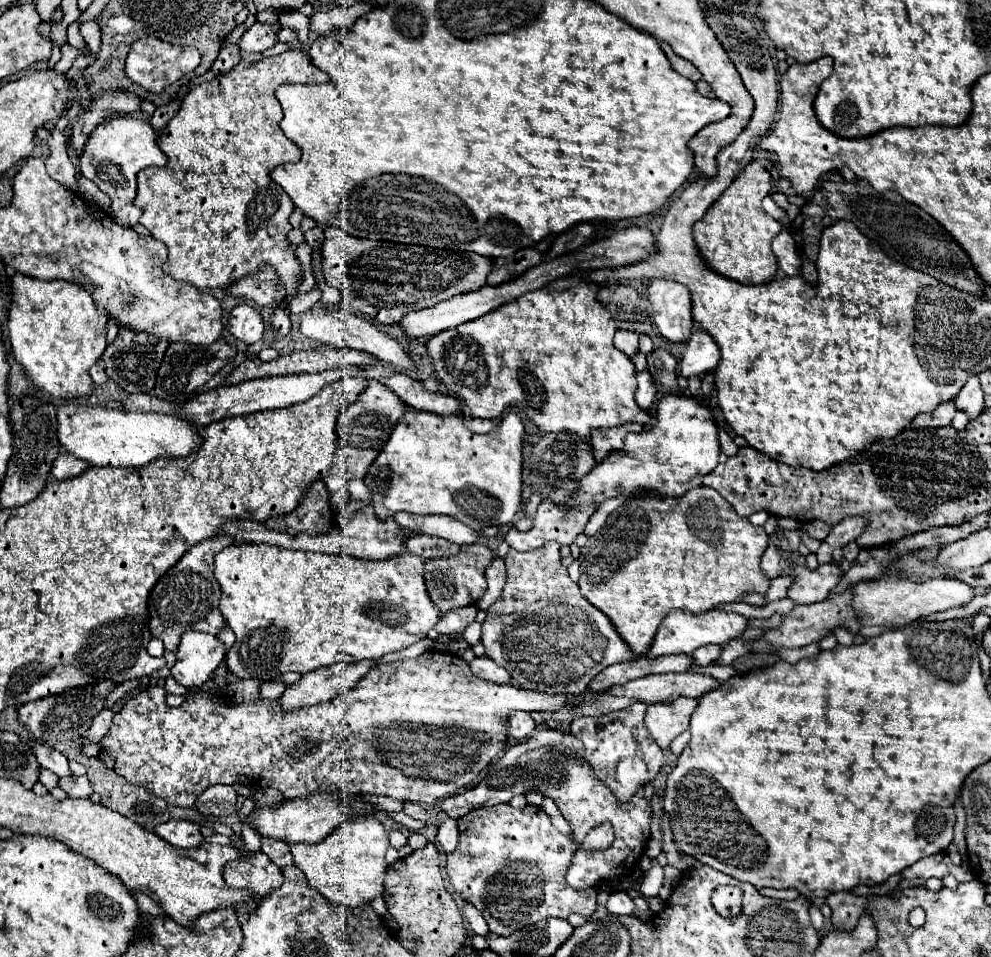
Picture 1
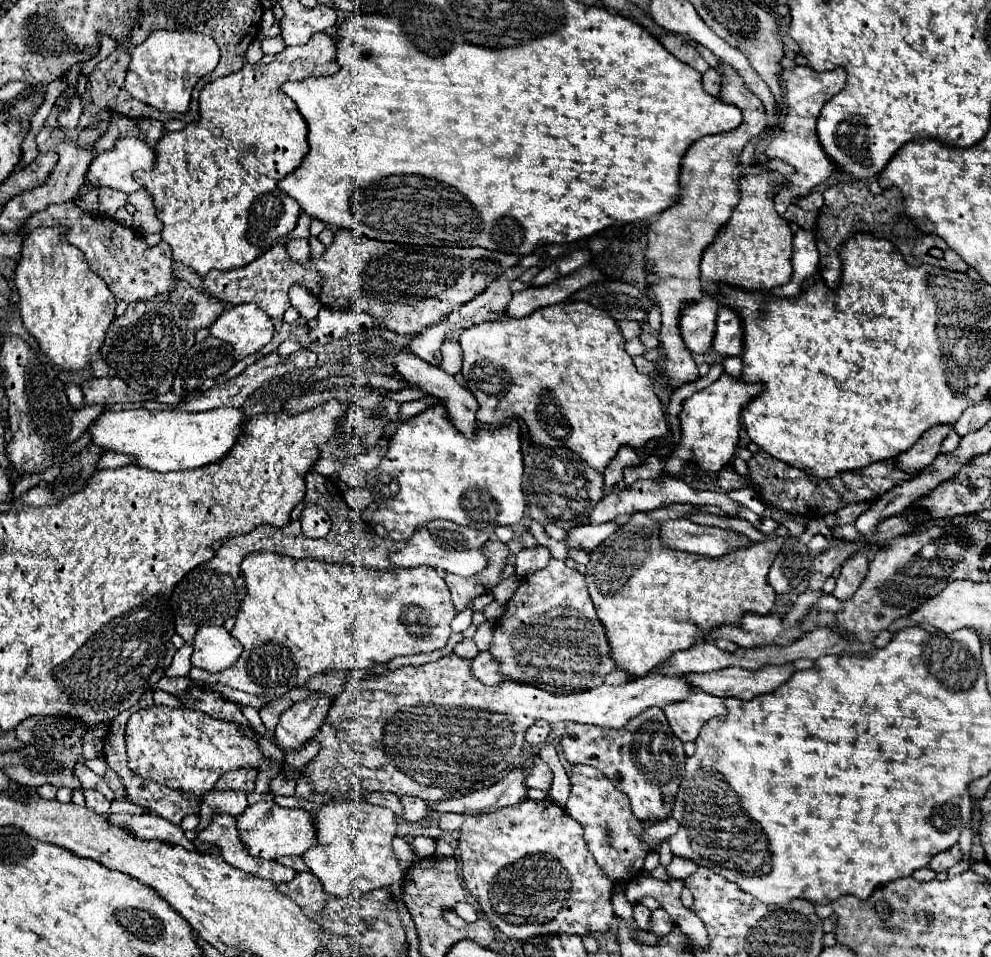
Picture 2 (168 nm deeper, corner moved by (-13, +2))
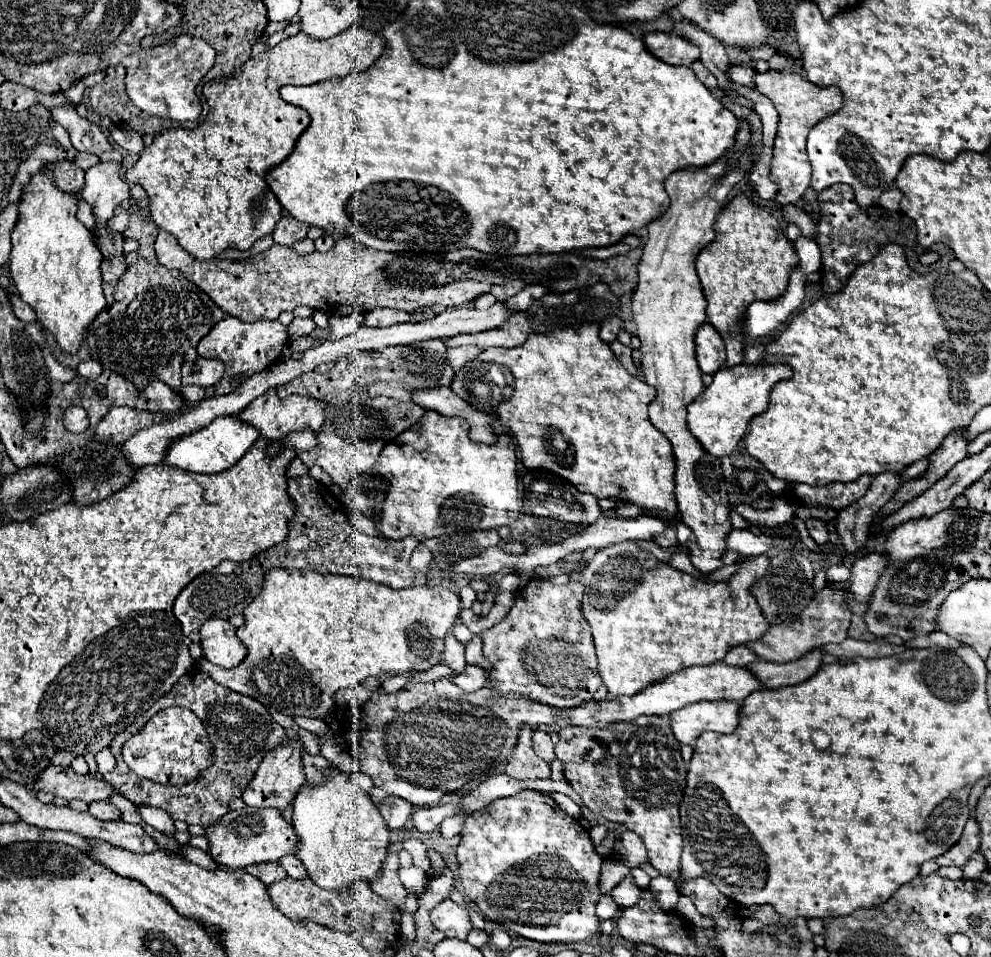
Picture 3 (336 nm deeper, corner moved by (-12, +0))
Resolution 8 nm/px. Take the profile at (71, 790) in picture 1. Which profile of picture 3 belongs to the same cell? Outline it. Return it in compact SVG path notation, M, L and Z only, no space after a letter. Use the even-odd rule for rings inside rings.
M95 801L89 805L89 813L93 817L97 817L99 821L119 821L121 813L119 809L115 809L115 805L111 805L109 801Z

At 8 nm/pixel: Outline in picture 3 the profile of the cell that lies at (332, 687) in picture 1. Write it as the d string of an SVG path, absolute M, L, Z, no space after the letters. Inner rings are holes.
M295 735L287 741L287 745L279 745L277 749L269 751L263 757L251 785L247 785L247 789L243 791L241 799L249 807L273 807L277 811L283 811L295 799L299 787L305 783L305 773L303 773L303 763L301 763L301 749L303 749L303 743Z

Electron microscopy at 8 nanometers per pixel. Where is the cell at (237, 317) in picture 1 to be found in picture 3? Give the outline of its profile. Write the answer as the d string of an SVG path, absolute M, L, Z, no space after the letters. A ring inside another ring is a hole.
M225 317L219 321L197 345L197 355L205 359L219 359L225 363L225 373L219 379L215 387L215 395L227 395L235 391L243 381L247 381L251 375L267 369L269 365L277 363L281 359L281 351L287 345L287 327L279 321L255 321L255 323L243 323L237 317Z

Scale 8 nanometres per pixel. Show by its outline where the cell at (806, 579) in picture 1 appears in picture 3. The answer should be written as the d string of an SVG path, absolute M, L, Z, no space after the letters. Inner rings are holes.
M867 553L859 557L851 567L851 591L857 601L869 601L875 585L887 567L885 553Z

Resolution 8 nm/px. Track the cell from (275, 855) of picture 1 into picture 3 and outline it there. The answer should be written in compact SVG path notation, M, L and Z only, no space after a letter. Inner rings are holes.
M285 855L285 857L281 857L281 859L279 859L279 865L281 865L281 867L287 871L287 875L293 877L293 879L307 877L307 871L305 871L303 863L301 863L295 855Z

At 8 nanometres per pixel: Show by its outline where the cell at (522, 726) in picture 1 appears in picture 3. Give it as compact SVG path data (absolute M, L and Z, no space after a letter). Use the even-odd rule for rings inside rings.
M535 731L535 733L533 733L533 749L535 749L535 753L537 753L543 761L547 761L547 763L551 763L551 761L555 759L553 743L551 743L551 739L549 739L549 735L547 735L545 731Z

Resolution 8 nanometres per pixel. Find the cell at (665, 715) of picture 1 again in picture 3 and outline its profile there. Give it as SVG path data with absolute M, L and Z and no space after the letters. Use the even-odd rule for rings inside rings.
M697 701L683 709L677 709L669 715L673 735L679 743L693 745L695 739L705 731L715 733L733 733L739 723L737 701Z

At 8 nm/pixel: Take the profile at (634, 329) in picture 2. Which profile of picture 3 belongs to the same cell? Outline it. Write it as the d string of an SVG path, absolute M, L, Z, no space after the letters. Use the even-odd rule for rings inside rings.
M614 316L609 319L605 319L600 325L600 338L611 344L611 341L615 341L617 339L617 333L619 333L619 329L621 329L621 321L619 318Z

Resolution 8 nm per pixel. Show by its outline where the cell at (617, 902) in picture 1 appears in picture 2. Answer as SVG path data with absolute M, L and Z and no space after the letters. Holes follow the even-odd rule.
M636 903L634 905L634 919L636 919L636 923L644 929L644 931L648 931L648 921L650 921L650 909L648 907L644 907L642 903Z

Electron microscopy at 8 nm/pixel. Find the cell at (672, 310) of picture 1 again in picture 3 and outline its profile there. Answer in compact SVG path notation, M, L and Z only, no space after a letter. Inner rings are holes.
M705 323L695 337L697 345L697 363L703 373L717 373L725 367L725 343L713 325Z

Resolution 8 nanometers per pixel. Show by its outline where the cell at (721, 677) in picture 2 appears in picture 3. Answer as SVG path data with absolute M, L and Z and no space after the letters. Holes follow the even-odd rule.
M815 649L807 653L805 657L791 661L791 663L755 661L749 665L749 669L767 689L777 689L785 685L797 685L813 677L821 667L821 659L823 659L823 651Z

